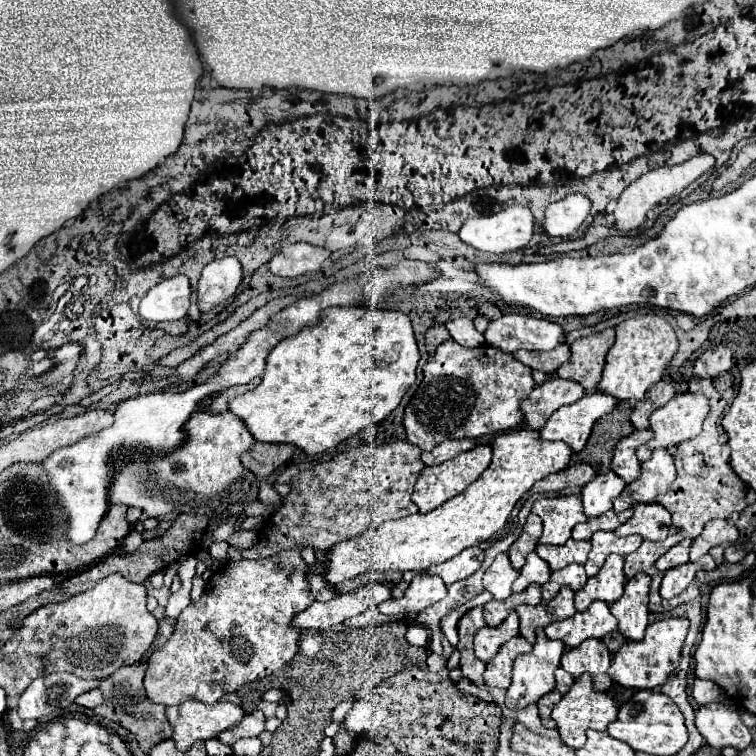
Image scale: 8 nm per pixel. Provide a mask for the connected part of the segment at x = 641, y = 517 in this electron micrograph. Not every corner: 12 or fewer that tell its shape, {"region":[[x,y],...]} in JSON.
{"region":[[657,502],[633,506],[617,536],[665,540],[671,514]]}

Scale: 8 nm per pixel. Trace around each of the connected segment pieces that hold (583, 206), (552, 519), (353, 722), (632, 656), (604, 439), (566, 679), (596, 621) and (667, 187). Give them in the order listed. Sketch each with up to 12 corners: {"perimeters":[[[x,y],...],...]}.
{"perimeters":[[[571,194],[545,210],[547,236],[569,238],[591,202]],[[579,496],[537,498],[541,544],[565,544],[587,522]],[[367,700],[353,706],[343,724],[351,734],[381,728],[389,710]],[[687,618],[647,626],[625,642],[609,676],[625,688],[657,688],[679,666]],[[629,402],[601,418],[573,460],[609,472],[617,442],[635,430]],[[563,668],[555,670],[557,690],[567,694],[573,678]],[[595,600],[585,612],[545,628],[575,648],[617,628],[609,604]],[[697,154],[633,180],[617,198],[615,228],[645,222],[663,198],[679,196],[711,170],[715,158]]]}

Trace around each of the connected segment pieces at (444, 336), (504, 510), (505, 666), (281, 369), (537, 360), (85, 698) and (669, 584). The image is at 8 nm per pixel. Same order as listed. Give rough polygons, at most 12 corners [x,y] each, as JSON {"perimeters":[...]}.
{"perimeters":[[[433,326],[427,330],[427,352],[435,354],[441,342],[449,340],[445,326]],[[521,428],[427,514],[339,542],[329,584],[427,570],[503,530],[517,500],[573,450]],[[517,636],[487,662],[483,674],[491,688],[509,688],[517,656],[531,644]],[[329,308],[229,402],[323,454],[415,384],[409,316]],[[567,344],[549,352],[519,350],[513,354],[525,366],[553,374],[571,352]],[[89,692],[77,696],[75,702],[85,708],[95,708],[103,702],[101,692]],[[687,564],[667,570],[661,596],[681,594],[695,578]]]}

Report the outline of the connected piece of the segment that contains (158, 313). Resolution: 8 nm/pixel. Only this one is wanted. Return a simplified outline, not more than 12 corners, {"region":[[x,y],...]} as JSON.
{"region":[[167,278],[141,298],[149,322],[181,320],[191,288]]}

